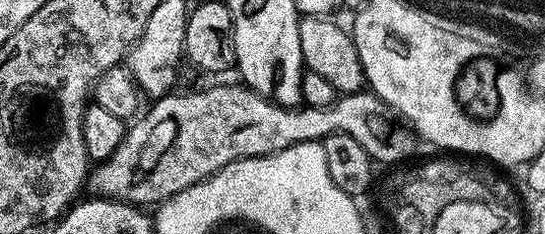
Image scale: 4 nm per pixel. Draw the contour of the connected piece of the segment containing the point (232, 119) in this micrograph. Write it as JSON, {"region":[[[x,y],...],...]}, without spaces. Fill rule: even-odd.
{"region":[[[242,84],[211,86],[208,90],[195,90],[192,94],[179,93],[172,92],[164,98],[154,99],[146,107],[142,117],[128,129],[127,135],[123,138],[122,144],[115,149],[113,156],[98,163],[90,171],[85,183],[88,195],[111,198],[114,202],[130,202],[132,206],[140,208],[151,208],[163,203],[167,198],[177,196],[177,192],[185,192],[190,186],[200,185],[208,178],[215,177],[217,171],[233,164],[239,158],[264,158],[266,154],[276,154],[293,144],[317,142],[333,133],[353,136],[353,140],[357,140],[357,144],[361,144],[372,159],[379,161],[380,158],[383,162],[391,162],[395,158],[391,130],[383,119],[389,114],[387,105],[370,92],[344,94],[325,108],[313,108],[308,105],[302,108],[279,106]]]}

